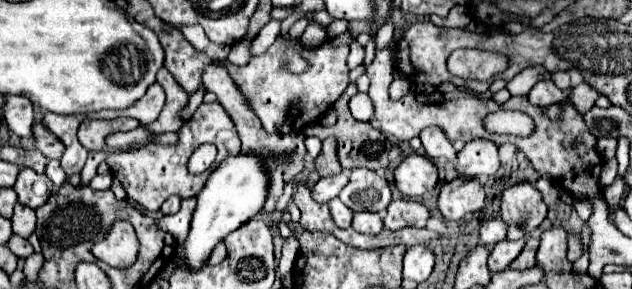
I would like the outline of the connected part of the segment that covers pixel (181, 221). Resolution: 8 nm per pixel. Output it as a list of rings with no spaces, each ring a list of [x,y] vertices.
[[[190,197],[190,199],[184,199],[182,201],[182,207],[176,215],[170,215],[170,217],[158,217],[156,219],[156,225],[160,229],[164,229],[166,233],[172,233],[172,237],[180,243],[184,241],[184,237],[188,237],[188,225],[190,225],[190,217],[194,213],[194,207],[196,207],[196,199]]]

